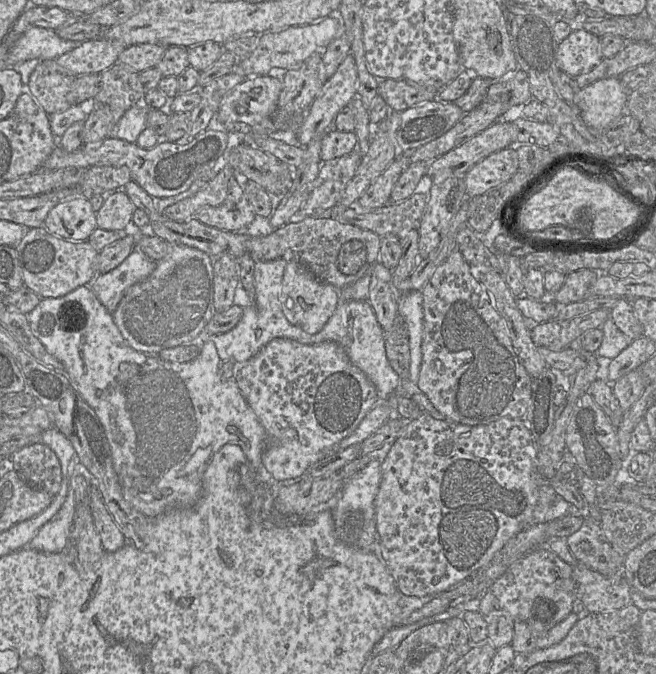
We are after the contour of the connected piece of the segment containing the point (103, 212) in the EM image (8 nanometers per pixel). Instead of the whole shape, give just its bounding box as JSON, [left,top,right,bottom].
[96,190,137,237]

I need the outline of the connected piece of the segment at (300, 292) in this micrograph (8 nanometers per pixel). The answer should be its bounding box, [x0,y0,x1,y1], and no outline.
[280,260,340,334]

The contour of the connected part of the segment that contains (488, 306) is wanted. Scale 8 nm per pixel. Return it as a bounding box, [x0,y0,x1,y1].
[417,249,531,426]

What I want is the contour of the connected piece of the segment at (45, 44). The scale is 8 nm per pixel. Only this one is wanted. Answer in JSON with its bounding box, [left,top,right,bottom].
[6,26,80,66]

